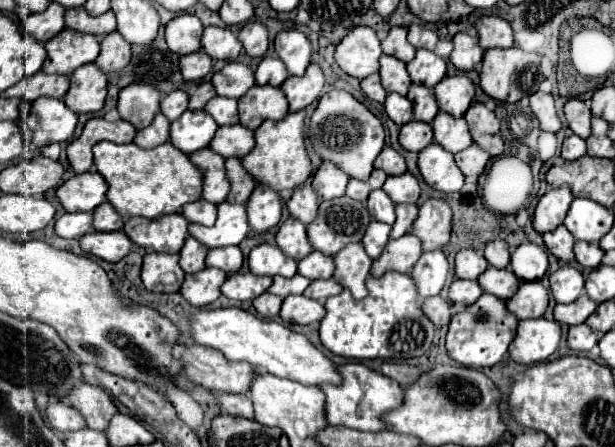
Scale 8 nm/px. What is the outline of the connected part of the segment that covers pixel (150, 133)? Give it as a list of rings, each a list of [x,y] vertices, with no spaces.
[[[159,112],[147,128],[137,132],[133,142],[141,148],[155,148],[159,144],[165,144],[169,140],[169,126],[171,126],[171,122]]]

